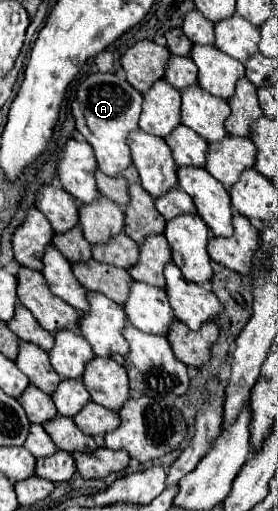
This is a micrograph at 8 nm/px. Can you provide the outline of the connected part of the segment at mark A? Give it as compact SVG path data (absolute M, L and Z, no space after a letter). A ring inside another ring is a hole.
M96 73L86 77L72 101L72 113L76 117L76 129L92 145L98 169L110 177L120 177L132 165L128 135L138 129L142 111L142 93L138 93L126 79L116 73Z

